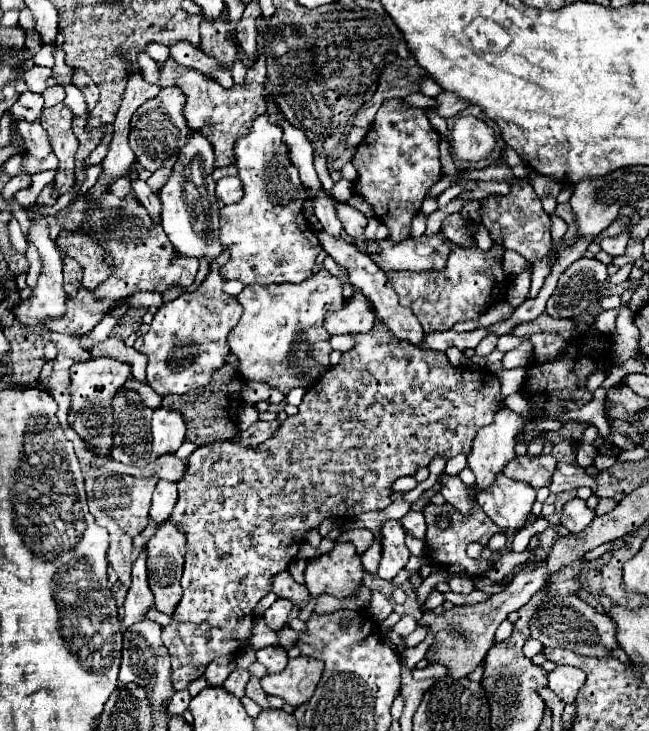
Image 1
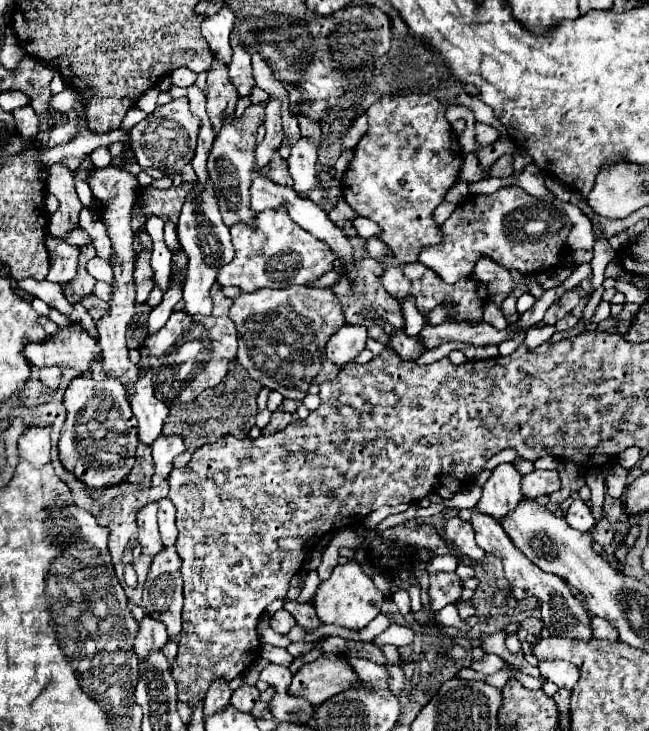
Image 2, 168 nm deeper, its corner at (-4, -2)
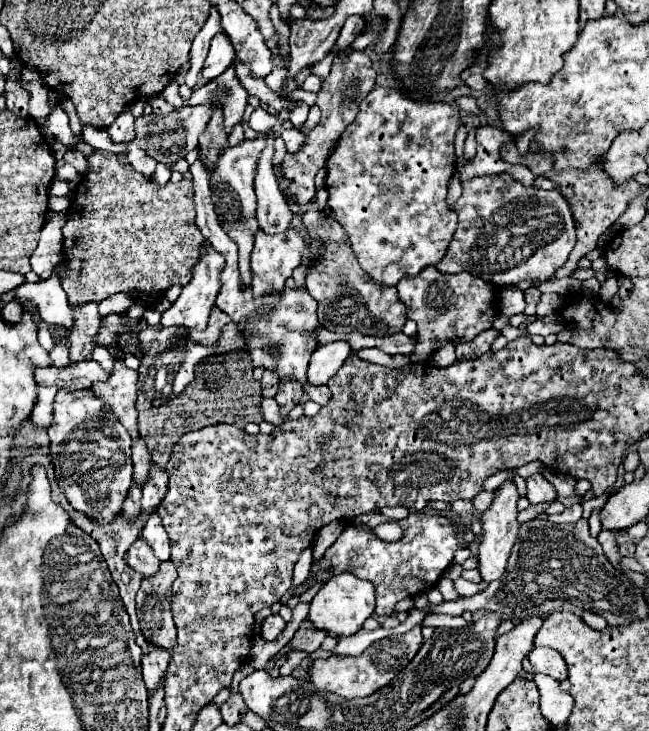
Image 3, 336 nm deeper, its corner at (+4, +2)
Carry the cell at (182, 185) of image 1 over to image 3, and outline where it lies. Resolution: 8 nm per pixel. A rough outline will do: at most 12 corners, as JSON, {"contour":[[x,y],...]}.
{"contour":[[211,245],[191,283],[161,313],[163,327],[203,331],[225,257]]}

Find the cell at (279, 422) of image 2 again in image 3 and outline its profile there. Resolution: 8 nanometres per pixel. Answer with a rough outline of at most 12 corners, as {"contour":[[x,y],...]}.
{"contour":[[295,377],[279,381],[275,401],[287,415],[299,405],[303,387]]}

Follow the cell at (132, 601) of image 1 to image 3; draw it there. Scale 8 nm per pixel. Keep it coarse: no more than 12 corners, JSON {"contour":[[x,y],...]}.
{"contour":[[151,647],[141,661],[149,691],[165,679],[171,653]]}

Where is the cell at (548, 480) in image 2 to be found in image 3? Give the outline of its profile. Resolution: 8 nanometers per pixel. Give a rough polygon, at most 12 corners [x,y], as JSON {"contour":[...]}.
{"contour":[[535,473],[527,479],[527,499],[551,503],[557,499],[555,487]]}

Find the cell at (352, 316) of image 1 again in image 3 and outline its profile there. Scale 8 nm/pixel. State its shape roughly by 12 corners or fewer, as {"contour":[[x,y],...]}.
{"contour":[[345,341],[319,347],[311,355],[307,381],[325,385],[351,355]]}

